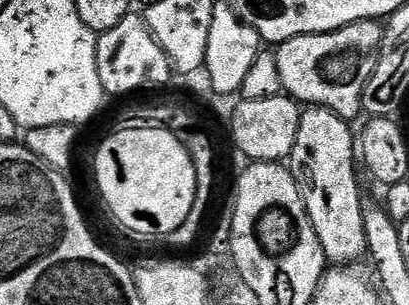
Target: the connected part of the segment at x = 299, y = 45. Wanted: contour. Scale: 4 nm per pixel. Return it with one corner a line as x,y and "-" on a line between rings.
370,18
328,34
302,34
278,43
275,55
284,91
300,104
323,106
337,116
354,120
364,113
365,84
377,68
384,29
382,21

